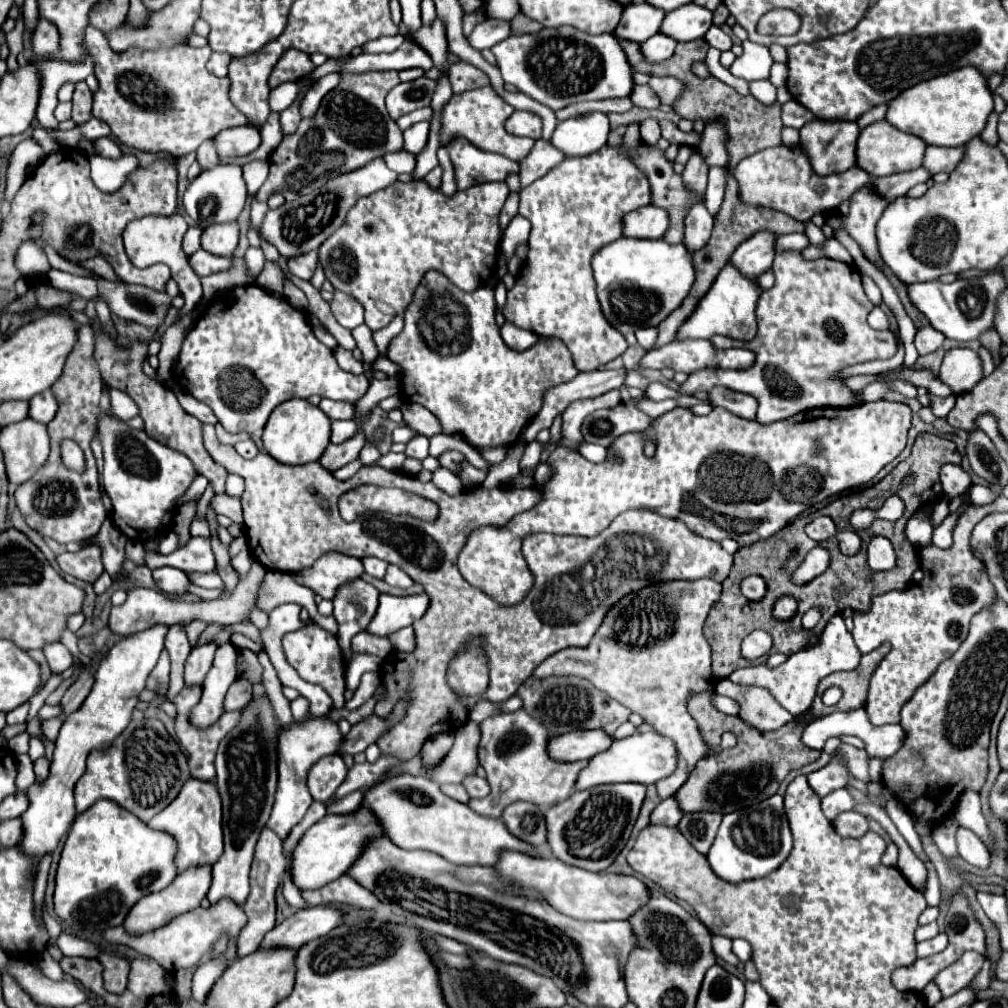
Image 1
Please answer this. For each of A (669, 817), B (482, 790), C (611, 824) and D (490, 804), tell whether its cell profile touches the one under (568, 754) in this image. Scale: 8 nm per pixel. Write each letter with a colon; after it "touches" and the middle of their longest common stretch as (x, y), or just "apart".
A: apart
B: apart
C: apart
D: touches (561, 760)

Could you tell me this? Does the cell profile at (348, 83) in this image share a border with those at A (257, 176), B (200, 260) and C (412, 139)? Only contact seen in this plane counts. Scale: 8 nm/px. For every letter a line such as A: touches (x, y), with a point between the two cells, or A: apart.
A: touches (265, 179)
B: apart
C: touches (403, 140)

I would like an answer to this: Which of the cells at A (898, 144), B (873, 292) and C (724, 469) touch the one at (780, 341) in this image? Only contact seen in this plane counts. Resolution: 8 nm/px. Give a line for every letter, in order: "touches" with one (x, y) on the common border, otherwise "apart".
A: apart
B: touches (865, 292)
C: touches (805, 412)

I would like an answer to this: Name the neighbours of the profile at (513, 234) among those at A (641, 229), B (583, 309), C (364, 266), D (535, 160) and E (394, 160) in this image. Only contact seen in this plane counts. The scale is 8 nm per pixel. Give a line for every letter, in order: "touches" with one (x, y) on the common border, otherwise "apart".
A: apart
B: touches (529, 222)
C: touches (500, 241)
D: apart
E: apart

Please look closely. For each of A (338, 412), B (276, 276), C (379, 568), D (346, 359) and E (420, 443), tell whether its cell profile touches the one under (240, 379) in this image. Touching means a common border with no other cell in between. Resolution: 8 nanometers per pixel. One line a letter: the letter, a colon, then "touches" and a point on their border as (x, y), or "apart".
A: touches (338, 400)
B: touches (268, 291)
C: apart
D: touches (342, 368)
E: apart

